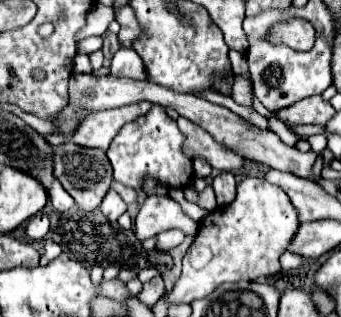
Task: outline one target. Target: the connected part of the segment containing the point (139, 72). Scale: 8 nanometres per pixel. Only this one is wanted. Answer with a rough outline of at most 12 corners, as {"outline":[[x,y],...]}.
{"outline":[[121,48],[111,74],[145,80],[145,68],[133,48]]}

